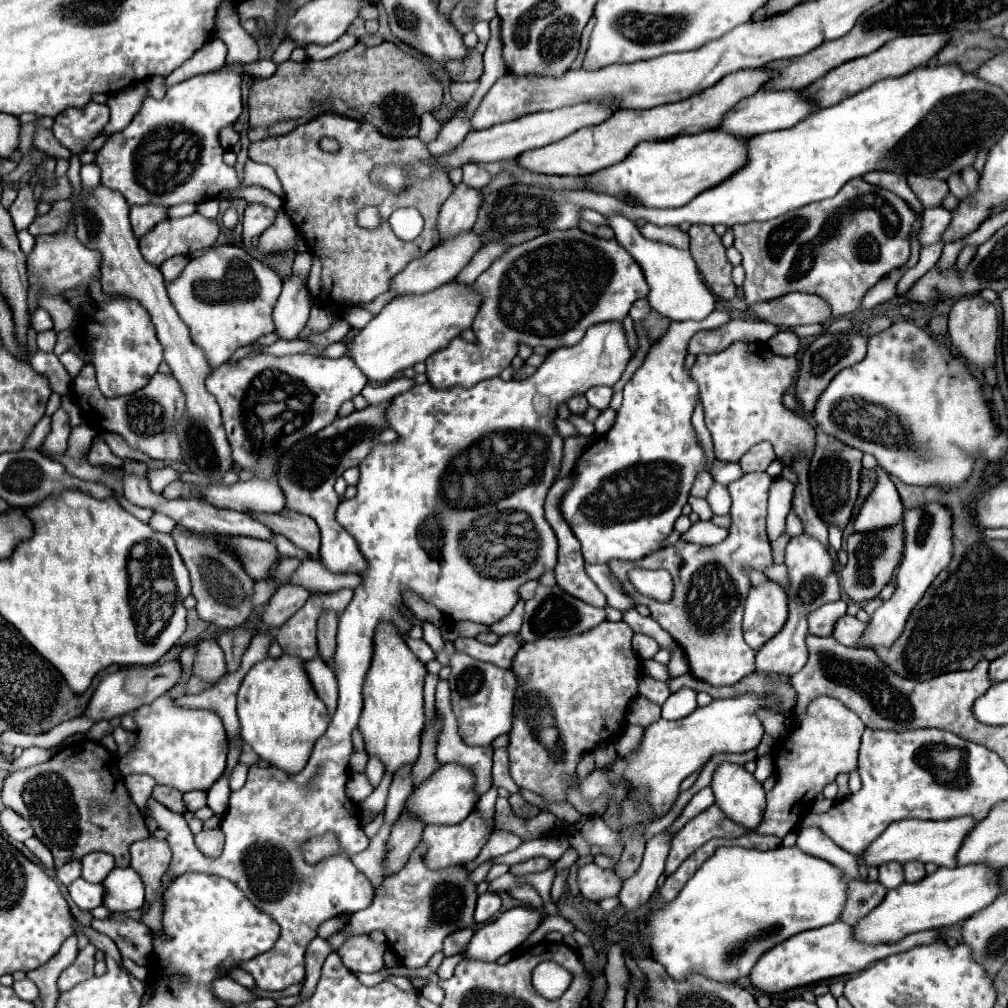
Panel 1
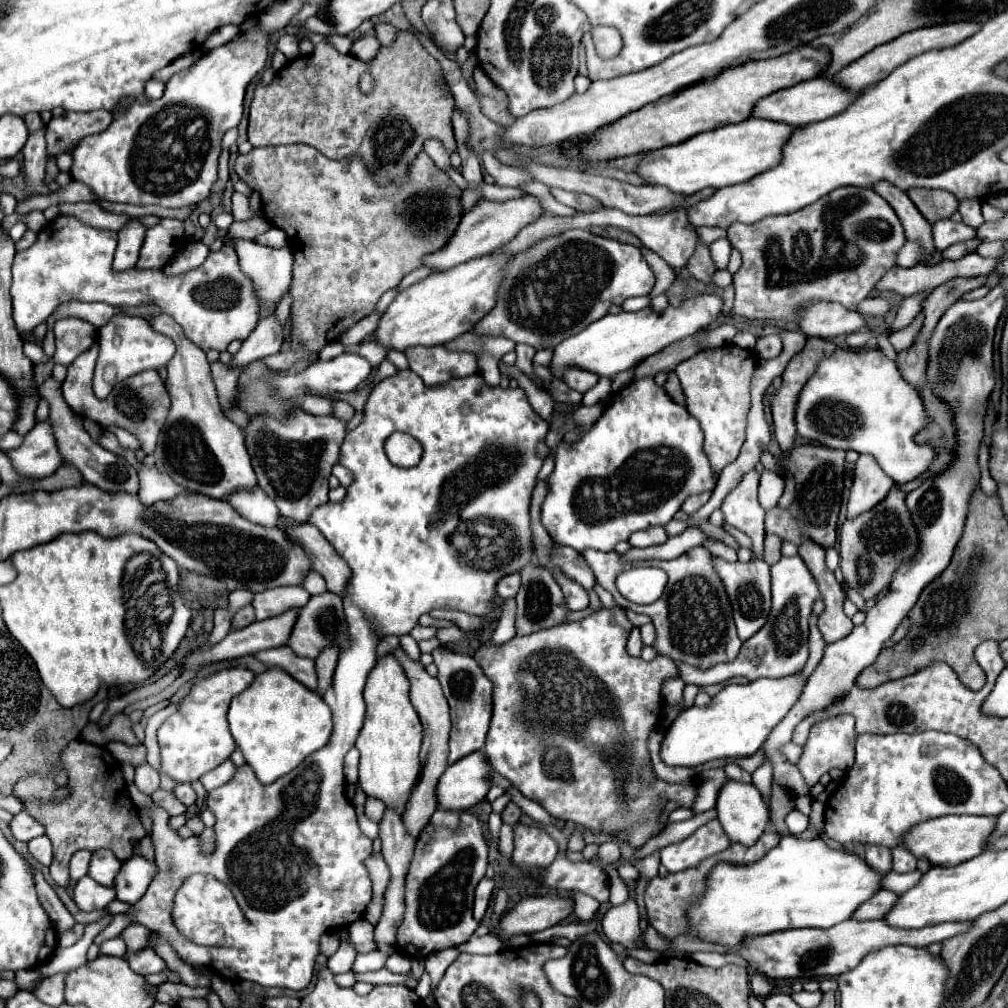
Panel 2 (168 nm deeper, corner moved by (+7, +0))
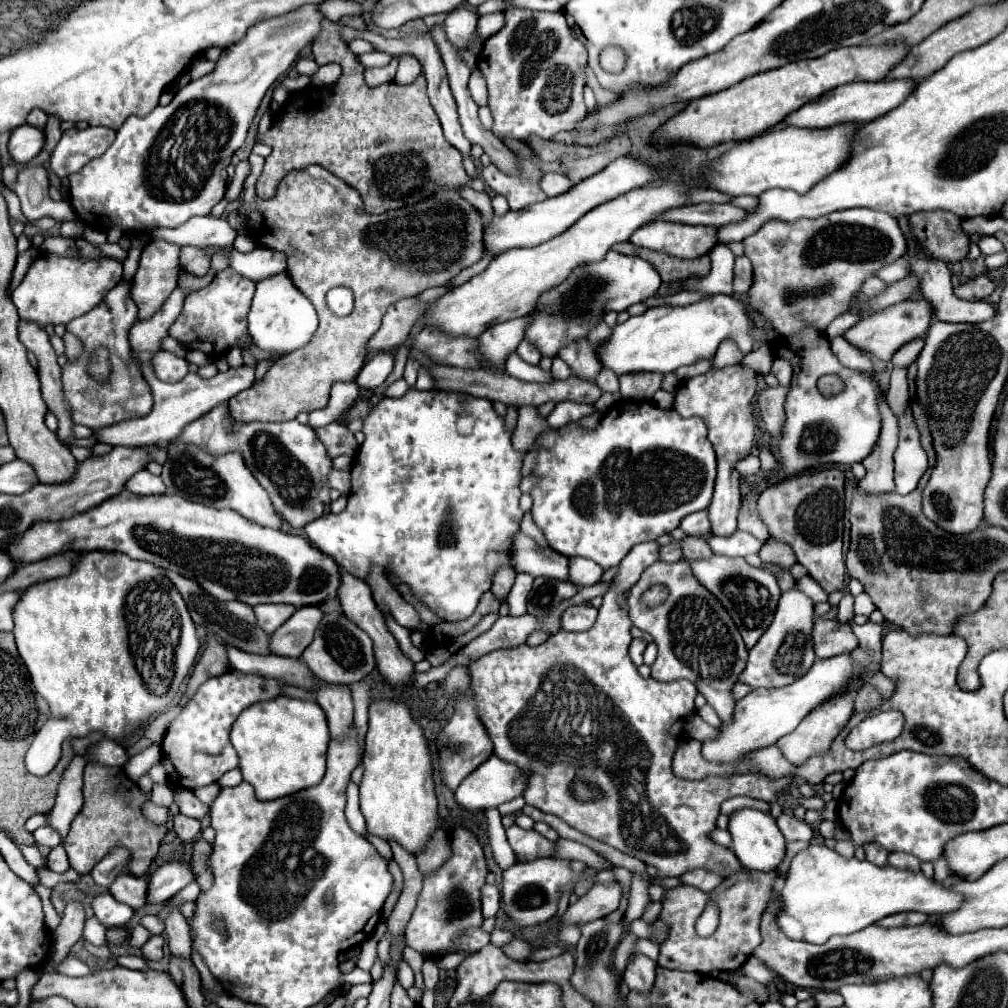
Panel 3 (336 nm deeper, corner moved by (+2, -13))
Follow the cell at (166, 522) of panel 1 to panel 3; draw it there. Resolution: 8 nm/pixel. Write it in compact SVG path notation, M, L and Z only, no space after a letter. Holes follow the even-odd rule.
M148 470L134 474L126 482L126 488L133 494L141 496L162 495L166 492L162 478L150 474Z

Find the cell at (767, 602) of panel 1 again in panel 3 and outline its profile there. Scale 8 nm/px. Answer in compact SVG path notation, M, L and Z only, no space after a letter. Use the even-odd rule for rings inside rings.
M714 554L704 560L688 560L688 558L684 558L684 560L690 564L696 580L710 594L714 594L722 602L722 606L728 610L728 614L732 616L734 624L738 626L738 630L750 650L772 624L772 616L778 606L780 588L778 588L774 574L768 570L750 566L744 558L730 558L730 556L720 556L720 554Z

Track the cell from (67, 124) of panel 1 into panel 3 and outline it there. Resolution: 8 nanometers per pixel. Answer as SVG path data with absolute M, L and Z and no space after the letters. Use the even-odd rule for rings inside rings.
M104 126L66 130L52 152L52 158L50 158L52 172L60 178L66 178L78 172L90 160L102 156L106 148L114 142L114 136L116 132Z

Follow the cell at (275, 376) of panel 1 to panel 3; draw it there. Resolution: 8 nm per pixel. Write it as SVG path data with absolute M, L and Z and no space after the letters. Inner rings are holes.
M376 352L372 354L366 364L362 366L362 370L356 376L356 384L362 390L372 390L380 384L384 384L384 380L390 376L390 372L394 370L394 354L392 352Z

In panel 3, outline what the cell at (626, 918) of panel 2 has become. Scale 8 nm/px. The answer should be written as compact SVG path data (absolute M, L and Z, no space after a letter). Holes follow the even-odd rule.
M634 954L634 960L628 962L628 968L626 968L622 980L628 984L630 990L648 994L654 986L654 970L656 970L654 960L646 958L644 954Z

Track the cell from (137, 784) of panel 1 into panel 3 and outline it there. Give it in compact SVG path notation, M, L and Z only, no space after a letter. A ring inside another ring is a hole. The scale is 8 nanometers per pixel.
M154 786L154 788L152 788L152 802L158 804L158 806L168 808L168 806L174 802L172 790L170 790L168 786Z

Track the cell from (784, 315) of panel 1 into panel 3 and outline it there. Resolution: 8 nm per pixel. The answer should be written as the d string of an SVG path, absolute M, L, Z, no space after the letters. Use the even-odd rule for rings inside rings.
M908 300L902 304L894 304L894 308L888 308L886 312L880 312L878 316L870 316L870 320L860 320L856 326L852 326L846 332L846 338L850 338L854 346L862 348L864 352L870 352L878 360L890 362L898 348L902 348L904 344L916 338L926 336L932 314L934 314L934 308L928 300Z

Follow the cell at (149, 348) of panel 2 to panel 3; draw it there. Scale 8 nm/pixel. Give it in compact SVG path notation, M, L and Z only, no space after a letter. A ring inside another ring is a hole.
M166 350L156 352L156 356L152 358L152 364L154 364L156 376L162 382L178 382L182 380L182 376L188 374L188 362Z

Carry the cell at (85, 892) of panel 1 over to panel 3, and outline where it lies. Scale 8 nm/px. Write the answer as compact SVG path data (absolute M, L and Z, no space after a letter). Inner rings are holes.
M98 894L92 902L94 916L104 924L104 926L124 926L130 922L134 916L134 910L122 902L118 902L112 894Z

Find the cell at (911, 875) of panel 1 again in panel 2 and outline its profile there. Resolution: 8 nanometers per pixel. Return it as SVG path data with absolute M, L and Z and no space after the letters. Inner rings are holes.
M895 847L893 849L893 871L897 873L911 873L915 871L917 859L903 847Z

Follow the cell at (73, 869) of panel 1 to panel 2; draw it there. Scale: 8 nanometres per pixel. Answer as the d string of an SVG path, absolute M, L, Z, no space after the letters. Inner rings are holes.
M77 851L71 857L71 861L69 861L69 881L79 881L87 873L89 859L91 859L89 851Z

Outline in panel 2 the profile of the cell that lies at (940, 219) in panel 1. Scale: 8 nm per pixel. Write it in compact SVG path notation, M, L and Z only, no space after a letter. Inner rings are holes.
M907 241L903 247L901 247L901 251L899 251L899 255L897 255L897 265L903 265L903 267L913 267L913 265L917 265L919 263L919 243L917 241Z

